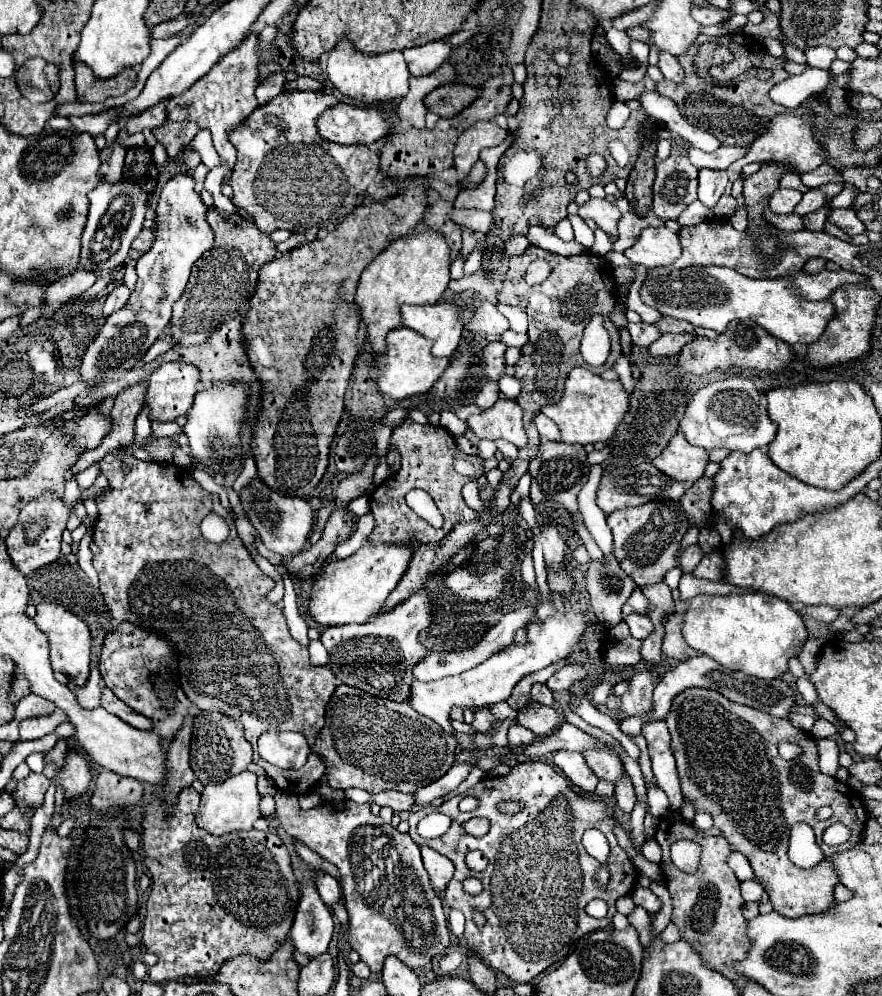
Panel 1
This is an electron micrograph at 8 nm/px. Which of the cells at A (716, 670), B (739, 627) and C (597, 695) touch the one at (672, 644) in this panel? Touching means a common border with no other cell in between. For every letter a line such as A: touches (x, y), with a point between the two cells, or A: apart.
A: touches (688, 658)
B: touches (685, 640)
C: apart

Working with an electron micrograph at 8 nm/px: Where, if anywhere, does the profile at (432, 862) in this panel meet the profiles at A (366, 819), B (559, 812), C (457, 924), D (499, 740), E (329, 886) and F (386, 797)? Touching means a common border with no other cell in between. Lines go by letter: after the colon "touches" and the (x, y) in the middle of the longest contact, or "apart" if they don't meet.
A: touches (428, 874)
B: touches (444, 856)
C: apart
D: apart
E: apart
F: apart

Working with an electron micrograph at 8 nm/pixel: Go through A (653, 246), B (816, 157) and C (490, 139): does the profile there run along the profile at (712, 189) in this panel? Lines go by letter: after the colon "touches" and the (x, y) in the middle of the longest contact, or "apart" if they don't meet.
A: apart
B: touches (727, 181)
C: apart

